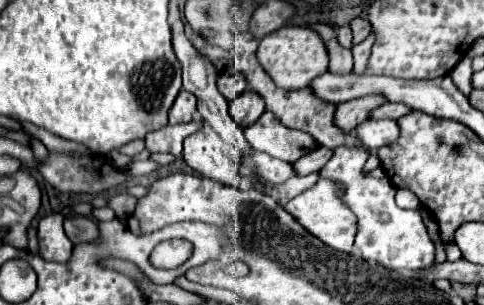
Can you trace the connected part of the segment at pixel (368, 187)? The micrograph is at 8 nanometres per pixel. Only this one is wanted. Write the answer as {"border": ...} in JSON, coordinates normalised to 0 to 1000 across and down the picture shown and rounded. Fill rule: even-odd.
{"border":[[[692,485],[688,518],[659,564],[659,584],[680,584],[709,603],[705,656],[729,689],[742,721],[742,761],[733,813],[754,852],[791,866],[804,885],[866,885],[899,859],[899,800],[874,734],[874,715],[857,689],[833,689],[816,669],[816,610],[804,584],[754,584],[742,570],[742,538],[758,531],[746,485]]]}

